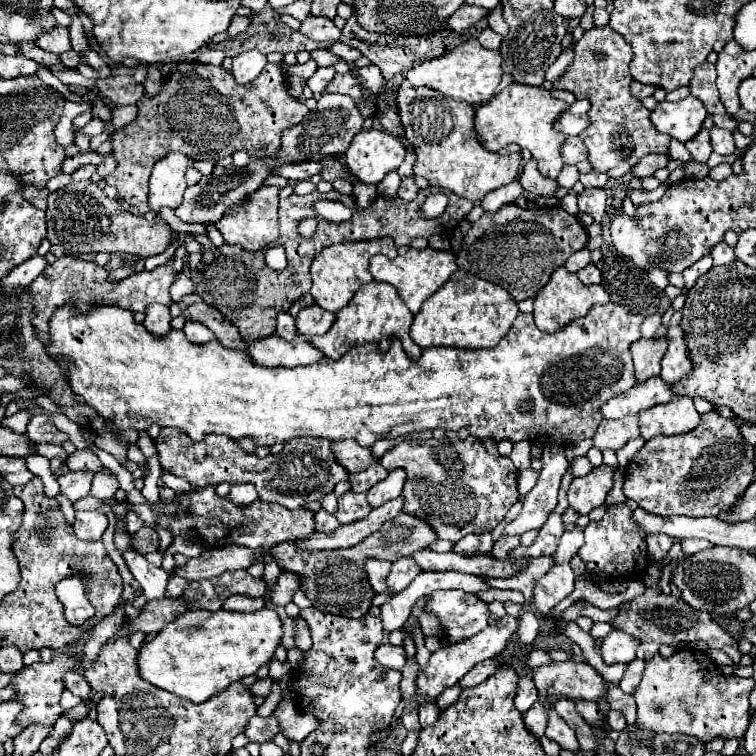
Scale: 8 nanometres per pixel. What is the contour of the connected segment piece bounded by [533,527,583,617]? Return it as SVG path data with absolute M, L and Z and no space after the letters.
M573 529L565 531L561 537L561 543L557 551L553 553L555 565L549 569L545 577L541 577L535 583L535 595L533 605L537 609L539 617L549 617L549 613L573 593L573 571L571 571L571 559L577 555L579 547L583 545L583 531Z

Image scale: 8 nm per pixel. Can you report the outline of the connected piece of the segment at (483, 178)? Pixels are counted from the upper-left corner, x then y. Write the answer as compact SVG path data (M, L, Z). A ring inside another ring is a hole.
M407 79L397 89L397 105L401 111L399 115L405 127L405 135L413 143L417 153L417 163L413 167L415 175L425 177L429 185L445 187L451 193L477 203L489 191L509 185L517 177L521 153L499 155L483 149L477 141L477 133L473 127L471 105L445 99L443 95L427 87L413 87ZM419 103L429 103L429 109L419 109Z

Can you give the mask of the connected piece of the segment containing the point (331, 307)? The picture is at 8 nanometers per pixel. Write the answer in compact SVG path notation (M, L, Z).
M383 237L383 239L373 239L373 241L359 241L359 243L341 243L341 245L331 245L327 249L323 249L311 265L311 277L313 277L313 287L311 287L311 295L315 299L315 303L319 307L323 307L325 311L337 313L339 309L343 309L355 295L355 291L359 289L359 285L373 281L373 275L369 273L369 259L373 255L387 255L387 257L397 257L397 249L391 237Z

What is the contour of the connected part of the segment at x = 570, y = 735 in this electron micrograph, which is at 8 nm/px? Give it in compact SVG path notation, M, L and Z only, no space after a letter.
M547 703L547 711L549 711L549 725L547 725L545 735L547 735L549 739L557 741L557 743L561 745L561 749L569 749L569 751L573 751L573 753L579 753L581 747L579 747L579 743L577 743L575 731L573 731L567 723L563 723L563 719L559 719L559 717L555 715L555 709L553 709L551 703Z

